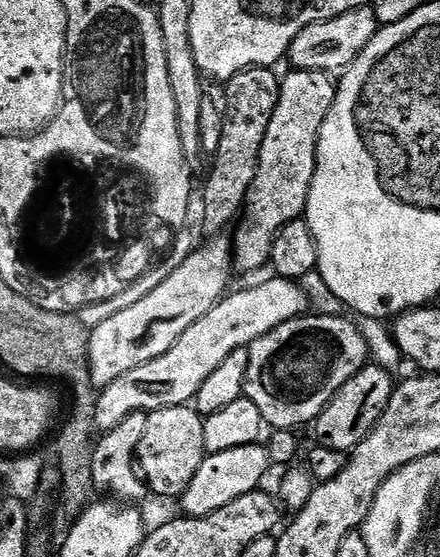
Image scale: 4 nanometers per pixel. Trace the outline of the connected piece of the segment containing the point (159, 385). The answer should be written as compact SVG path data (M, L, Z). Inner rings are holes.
M269 276L265 282L260 282L257 286L248 286L245 290L234 290L221 298L218 304L214 304L214 308L210 308L210 312L206 312L206 316L202 316L202 320L190 324L190 328L186 328L186 332L182 332L182 336L178 336L178 344L174 344L174 348L170 348L170 352L166 352L154 360L146 360L146 364L138 364L138 368L130 368L130 372L118 376L118 380L114 380L97 393L96 411L94 412L97 431L103 432L118 428L118 424L122 424L122 420L126 420L126 416L171 406L189 405L195 399L198 388L202 388L202 383L218 368L218 364L222 364L222 360L226 360L226 356L230 356L230 352L243 346L251 346L254 340L266 336L266 332L274 332L274 328L295 318L303 318L310 310L308 295L305 294L303 285L291 278Z

